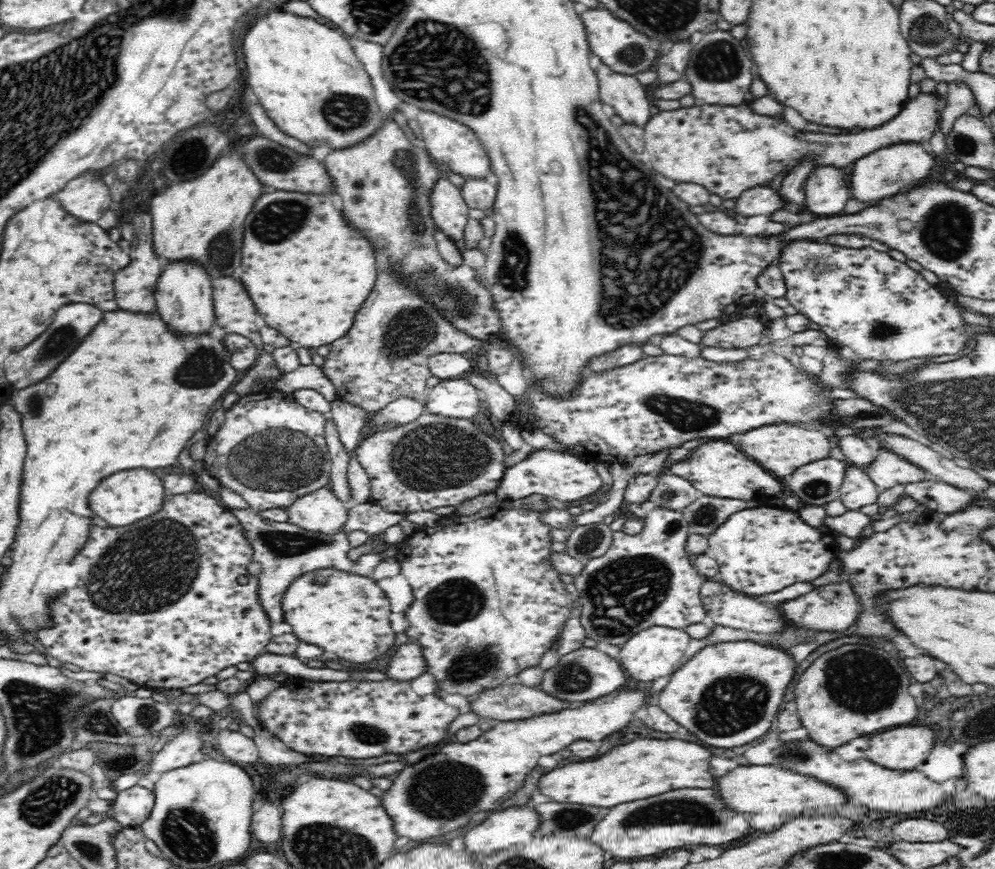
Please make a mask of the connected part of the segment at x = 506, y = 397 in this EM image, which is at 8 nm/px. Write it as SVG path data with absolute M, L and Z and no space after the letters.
M471 372L465 378L476 387L479 399L490 405L491 416L496 423L506 421L510 414L514 414L518 410L515 398L498 382L490 380L489 377L482 377L478 372Z

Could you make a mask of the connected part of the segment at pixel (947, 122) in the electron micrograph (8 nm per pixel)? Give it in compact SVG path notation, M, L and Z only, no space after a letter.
M956 81L948 85L947 105L942 111L941 132L946 136L951 133L954 123L959 116L968 115L970 106L974 105L974 95L968 85Z

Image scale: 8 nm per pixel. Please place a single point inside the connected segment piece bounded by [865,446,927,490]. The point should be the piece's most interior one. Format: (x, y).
(886, 470)

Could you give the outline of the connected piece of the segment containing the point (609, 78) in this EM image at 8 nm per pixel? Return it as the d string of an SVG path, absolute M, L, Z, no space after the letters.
M604 63L598 67L597 77L601 101L604 104L610 104L614 108L615 114L620 116L625 123L644 128L652 116L650 109L653 107L648 88L642 85L634 75L615 73Z

